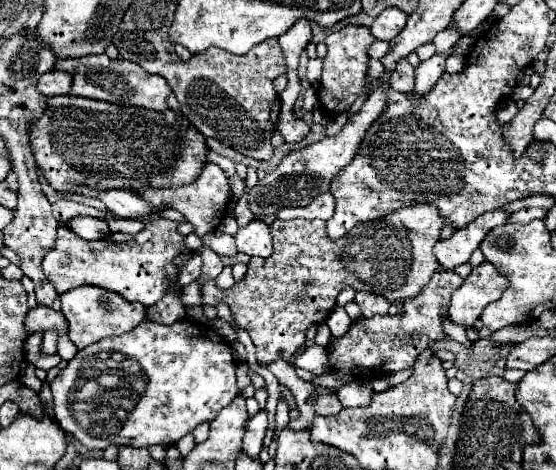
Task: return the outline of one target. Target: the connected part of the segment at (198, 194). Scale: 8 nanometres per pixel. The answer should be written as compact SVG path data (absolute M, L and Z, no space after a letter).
M205 164L203 168L203 174L197 178L197 182L193 184L187 184L187 186L181 186L181 188L147 188L147 190L141 190L139 196L147 202L151 202L153 206L163 206L163 208L173 208L173 210L179 210L187 222L191 222L195 226L195 234L197 236L205 236L207 232L211 230L217 230L217 226L221 224L223 220L223 214L227 210L227 202L231 198L231 186L227 182L227 176L225 172L217 166L217 164Z

